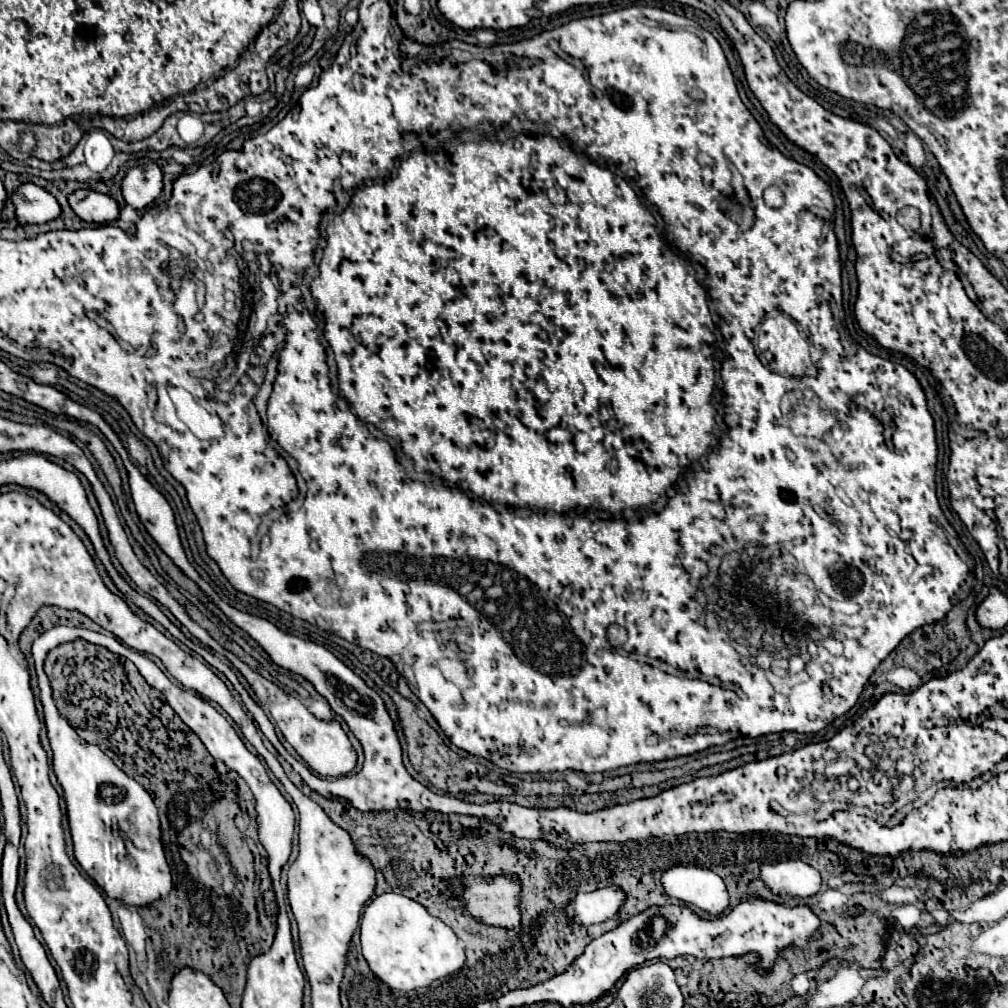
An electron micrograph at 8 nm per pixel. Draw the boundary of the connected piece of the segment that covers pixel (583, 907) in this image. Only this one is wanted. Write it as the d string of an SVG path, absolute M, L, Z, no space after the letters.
M609 885L597 891L577 893L567 903L567 917L577 925L595 925L611 919L627 901L627 893L619 885Z

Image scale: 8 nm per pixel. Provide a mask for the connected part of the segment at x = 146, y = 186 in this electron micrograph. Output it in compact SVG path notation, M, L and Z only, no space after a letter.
M157 163L137 165L131 167L123 179L123 197L125 201L135 207L143 209L153 203L163 191L163 171Z

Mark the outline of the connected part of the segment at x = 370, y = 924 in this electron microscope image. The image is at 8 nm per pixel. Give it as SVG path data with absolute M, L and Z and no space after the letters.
M395 893L373 897L367 905L361 919L361 947L371 973L393 991L427 987L435 979L457 973L465 963L457 935L423 905Z

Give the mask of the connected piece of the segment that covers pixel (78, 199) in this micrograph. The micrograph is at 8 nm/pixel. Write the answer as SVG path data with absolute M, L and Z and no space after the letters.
M79 189L69 195L69 205L73 211L89 223L111 223L119 217L119 205L113 197L91 191Z

